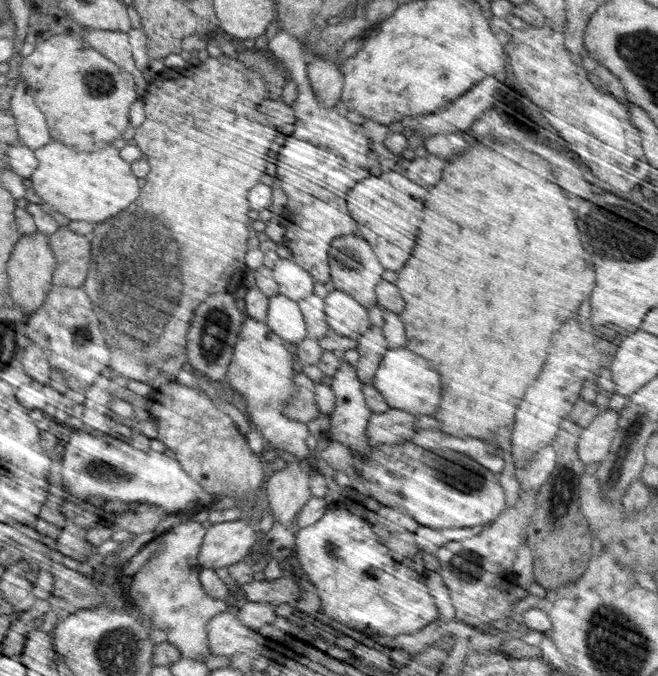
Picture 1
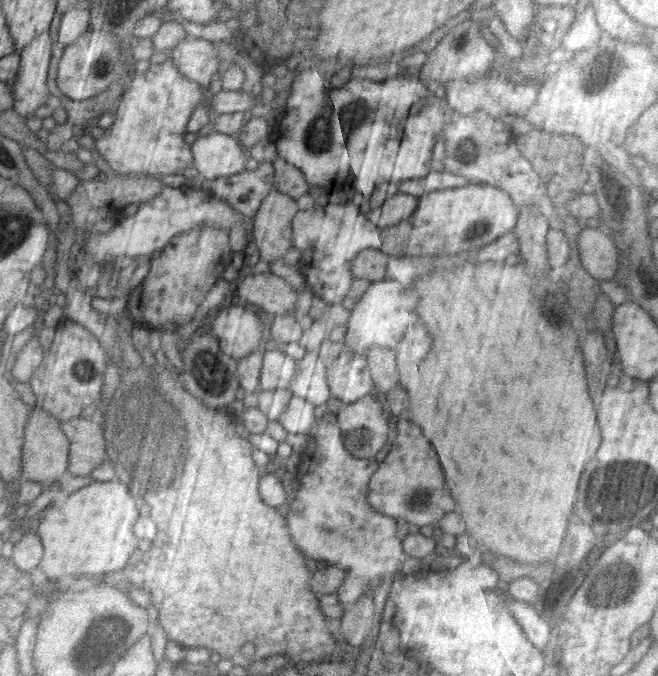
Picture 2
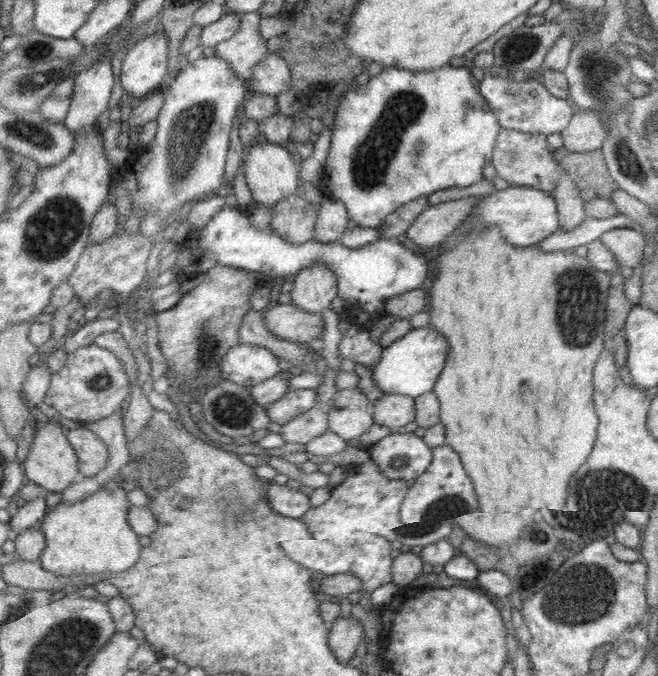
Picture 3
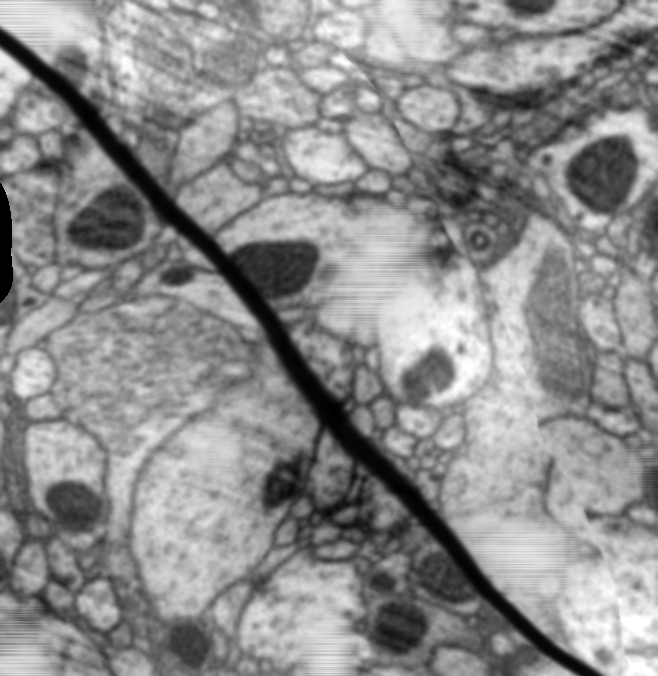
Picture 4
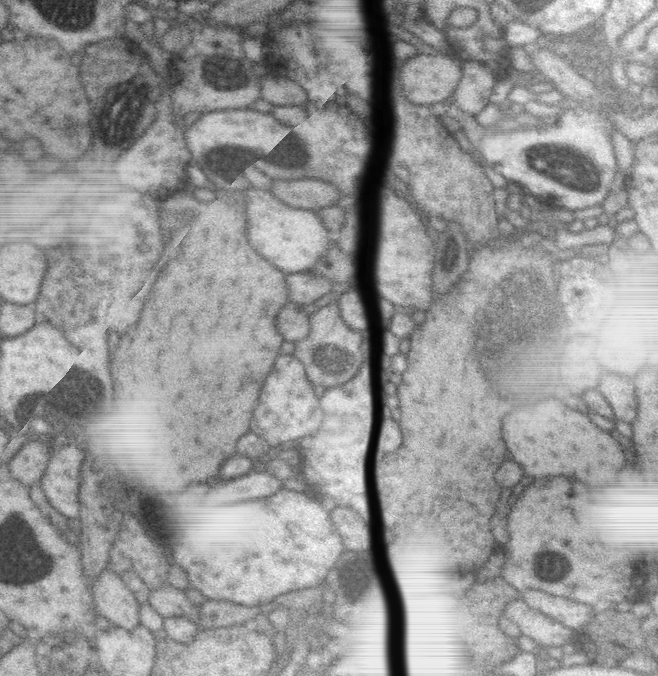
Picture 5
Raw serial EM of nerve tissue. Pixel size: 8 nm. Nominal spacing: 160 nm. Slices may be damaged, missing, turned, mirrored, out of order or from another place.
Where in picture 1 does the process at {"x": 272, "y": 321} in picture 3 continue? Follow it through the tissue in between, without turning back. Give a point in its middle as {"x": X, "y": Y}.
{"x": 302, "y": 407}

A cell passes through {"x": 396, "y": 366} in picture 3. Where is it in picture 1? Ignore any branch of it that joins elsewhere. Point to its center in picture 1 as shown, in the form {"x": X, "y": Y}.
{"x": 407, "y": 381}

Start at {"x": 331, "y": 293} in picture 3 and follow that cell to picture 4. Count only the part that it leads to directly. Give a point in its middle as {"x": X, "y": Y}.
{"x": 370, "y": 133}

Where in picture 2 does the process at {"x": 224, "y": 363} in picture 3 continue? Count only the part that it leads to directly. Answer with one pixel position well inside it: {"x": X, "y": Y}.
{"x": 239, "y": 333}

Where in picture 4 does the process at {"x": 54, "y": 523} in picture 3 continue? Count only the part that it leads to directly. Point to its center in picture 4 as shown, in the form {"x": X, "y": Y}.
{"x": 586, "y": 470}

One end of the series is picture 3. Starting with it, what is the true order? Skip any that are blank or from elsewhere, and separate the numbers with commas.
3, 2, 1, 5, 4

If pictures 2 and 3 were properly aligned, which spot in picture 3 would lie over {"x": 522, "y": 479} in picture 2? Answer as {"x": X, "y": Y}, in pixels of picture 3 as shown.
{"x": 528, "y": 478}

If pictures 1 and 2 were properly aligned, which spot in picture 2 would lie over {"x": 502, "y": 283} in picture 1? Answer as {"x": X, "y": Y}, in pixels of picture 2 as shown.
{"x": 517, "y": 444}

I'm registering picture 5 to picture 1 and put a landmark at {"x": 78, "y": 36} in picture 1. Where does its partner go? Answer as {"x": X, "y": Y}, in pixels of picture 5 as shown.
{"x": 584, "y": 611}

